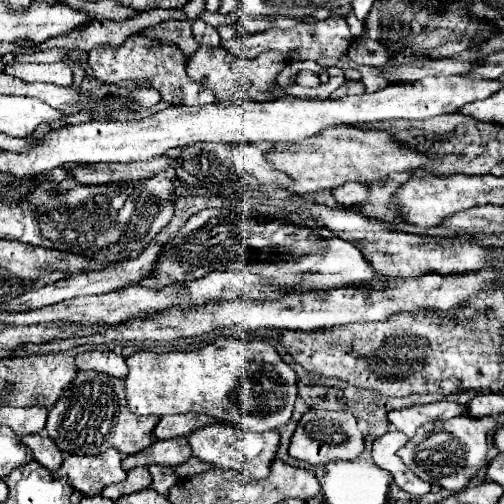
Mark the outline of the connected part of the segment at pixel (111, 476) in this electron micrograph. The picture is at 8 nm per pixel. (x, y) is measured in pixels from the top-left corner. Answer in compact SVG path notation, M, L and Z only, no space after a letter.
M108 448L106 452L98 456L68 456L58 470L58 476L68 476L70 486L78 490L84 496L96 496L106 486L124 482L126 472L120 466L122 454L114 448Z

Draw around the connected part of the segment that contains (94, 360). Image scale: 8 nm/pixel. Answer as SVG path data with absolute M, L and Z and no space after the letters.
M82 352L76 356L78 370L98 370L116 378L124 378L128 374L126 362L116 352Z

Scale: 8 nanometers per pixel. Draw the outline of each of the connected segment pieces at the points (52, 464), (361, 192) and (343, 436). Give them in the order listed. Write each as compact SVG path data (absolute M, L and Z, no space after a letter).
M28 434L20 438L22 444L26 444L32 450L32 456L36 462L40 462L50 472L56 472L62 464L62 452L56 448L56 444L48 436L40 434Z
M348 182L340 188L336 188L332 194L334 194L338 206L352 208L352 206L360 206L368 200L370 188L368 188L368 184L362 184L362 182Z
M310 410L306 412L298 428L290 440L290 456L296 460L304 460L308 464L326 464L330 460L354 460L364 450L364 436L358 428L356 418L350 412L326 412L326 410Z

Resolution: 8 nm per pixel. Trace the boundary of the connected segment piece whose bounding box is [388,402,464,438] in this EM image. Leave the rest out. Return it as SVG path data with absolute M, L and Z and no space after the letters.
M434 402L434 404L424 404L424 406L410 406L410 408L392 410L392 412L388 412L388 422L396 430L400 430L408 438L412 438L422 424L436 422L436 420L448 420L448 418L454 418L460 414L464 414L462 404Z

